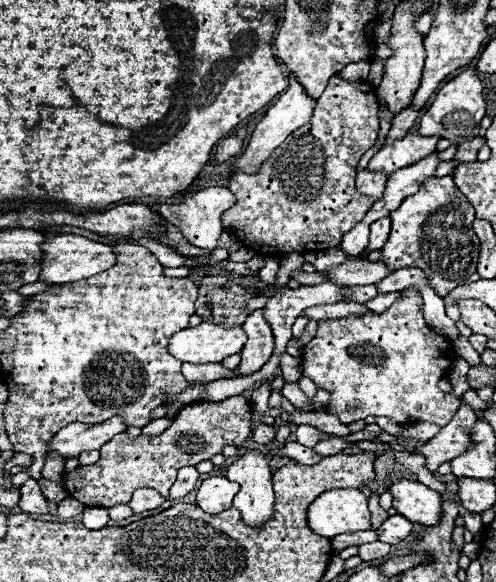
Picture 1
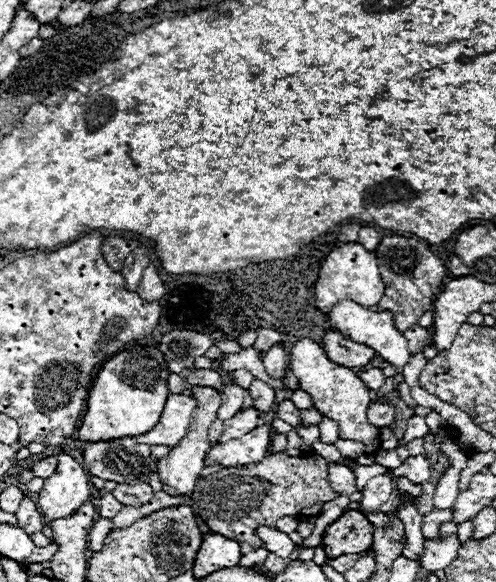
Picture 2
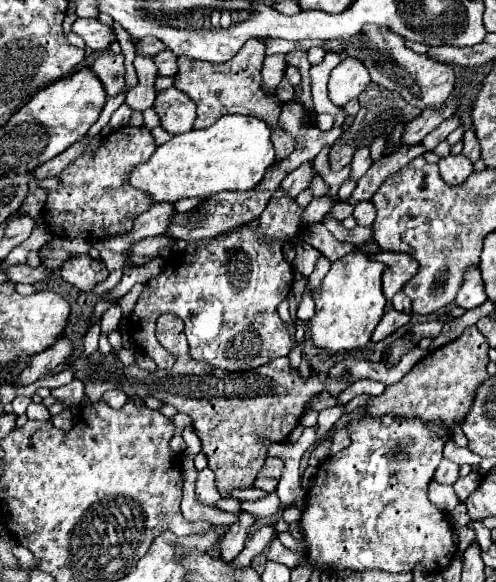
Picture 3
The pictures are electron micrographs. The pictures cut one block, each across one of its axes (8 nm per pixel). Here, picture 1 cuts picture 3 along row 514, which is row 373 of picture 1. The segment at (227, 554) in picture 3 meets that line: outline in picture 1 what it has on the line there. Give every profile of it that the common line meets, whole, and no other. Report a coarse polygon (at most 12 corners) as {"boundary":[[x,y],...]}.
{"boundary":[[252,312],[242,328],[248,342],[238,374],[258,372],[272,356],[274,334]]}

